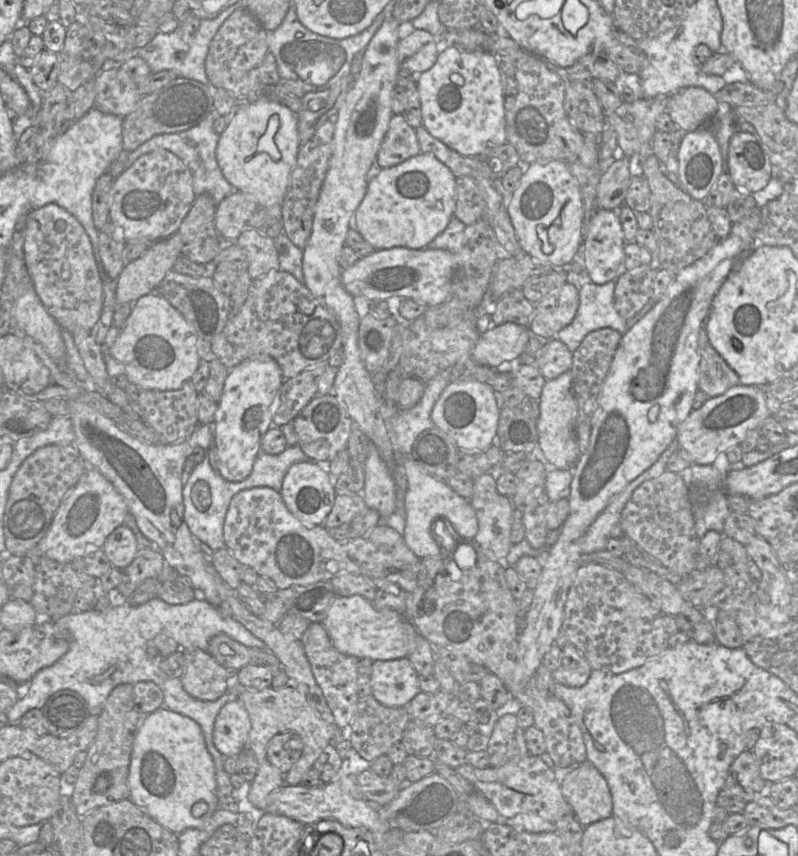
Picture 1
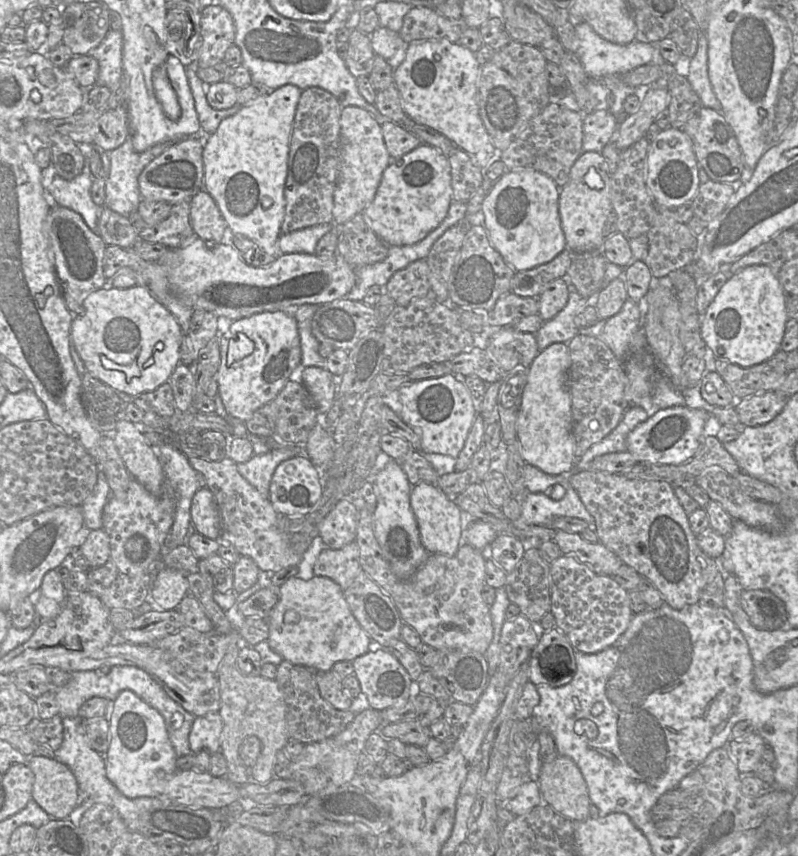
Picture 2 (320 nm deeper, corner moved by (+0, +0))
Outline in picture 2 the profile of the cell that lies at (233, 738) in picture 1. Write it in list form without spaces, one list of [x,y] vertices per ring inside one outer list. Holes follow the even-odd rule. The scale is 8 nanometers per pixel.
[[[209,712],[195,717],[190,734],[189,745],[192,754],[207,751],[214,754],[220,751],[220,736],[223,720],[218,712]]]

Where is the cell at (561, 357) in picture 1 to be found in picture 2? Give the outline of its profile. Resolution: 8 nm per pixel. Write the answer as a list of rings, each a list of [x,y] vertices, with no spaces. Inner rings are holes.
[[[502,326],[489,338],[488,356],[502,372],[529,369],[540,352],[534,334]]]

